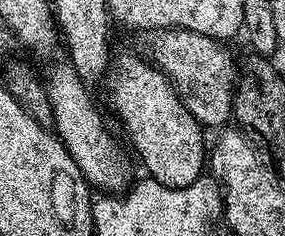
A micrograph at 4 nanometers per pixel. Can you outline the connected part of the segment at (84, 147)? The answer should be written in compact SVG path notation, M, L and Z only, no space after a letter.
M69 61L54 63L50 72L44 75L44 86L48 93L48 101L52 105L54 122L52 129L58 139L65 145L66 151L76 161L80 173L91 188L103 187L106 193L122 193L131 186L130 167L122 156L116 140L110 136L101 115L90 100L87 84L83 83L76 69Z

